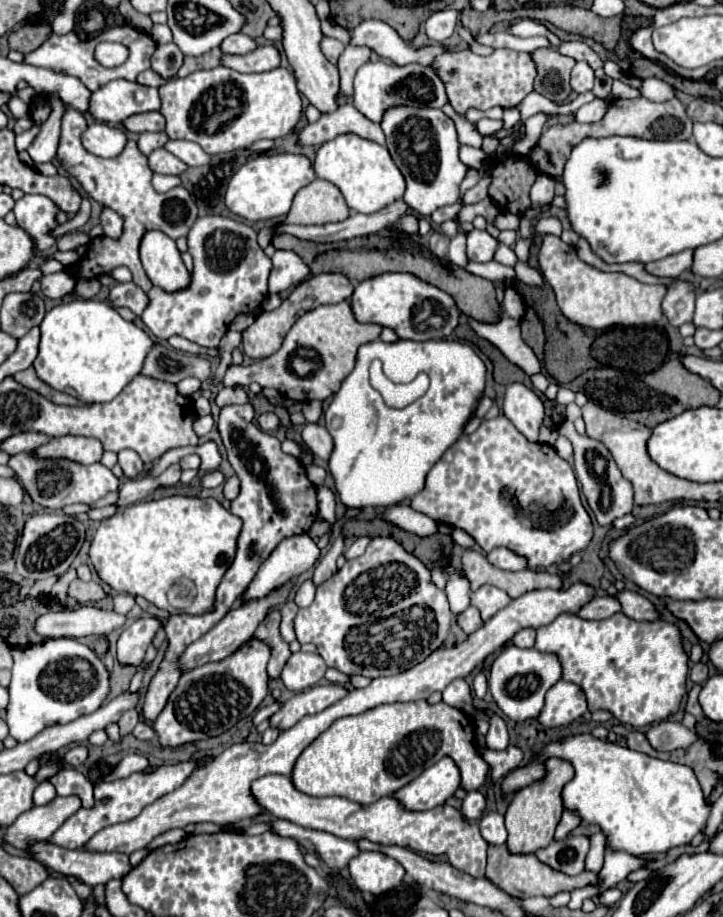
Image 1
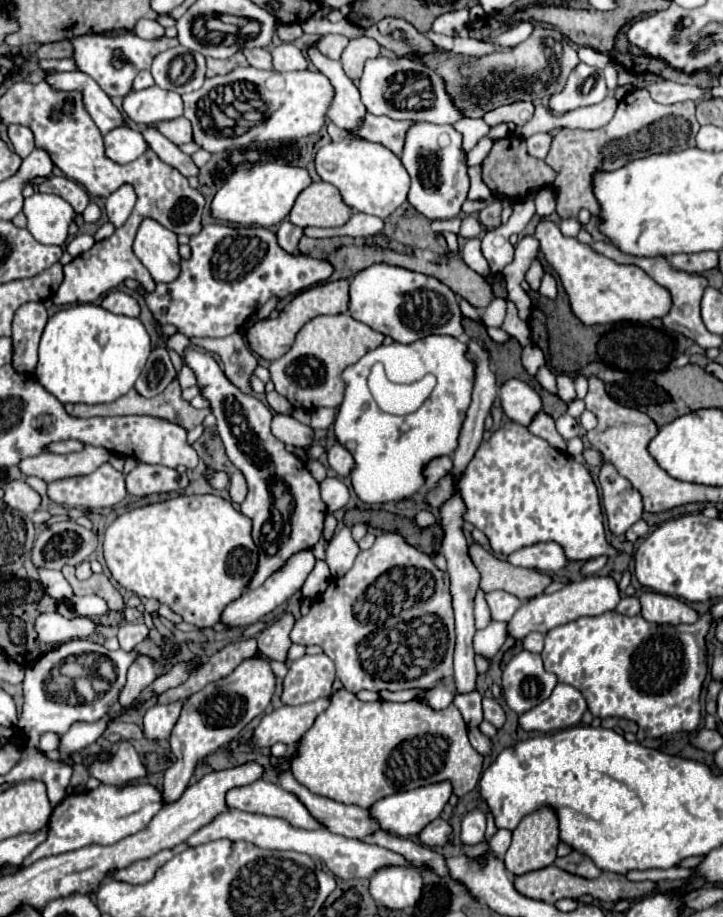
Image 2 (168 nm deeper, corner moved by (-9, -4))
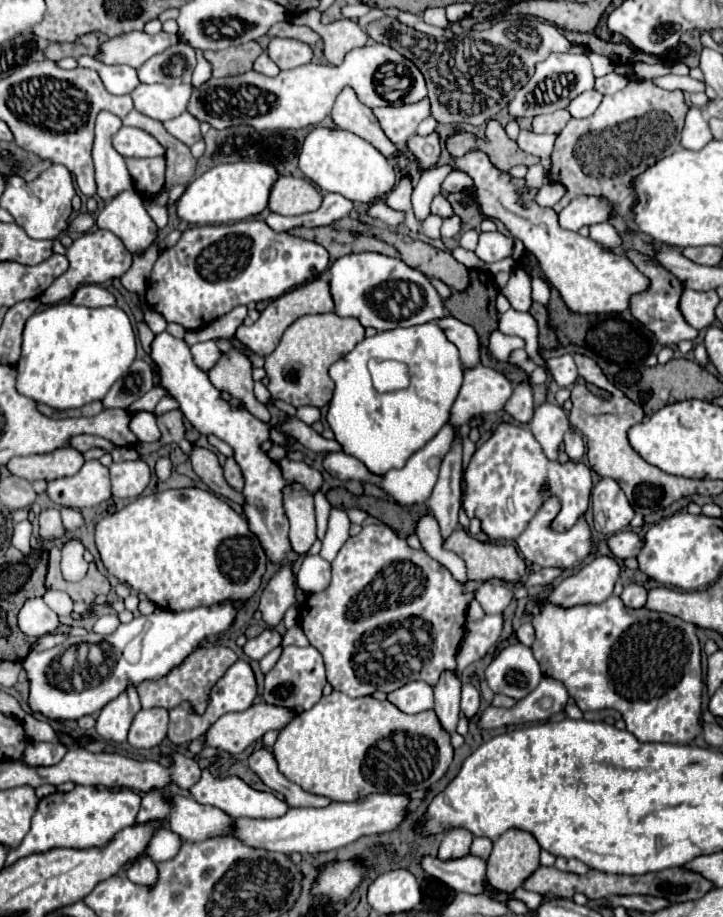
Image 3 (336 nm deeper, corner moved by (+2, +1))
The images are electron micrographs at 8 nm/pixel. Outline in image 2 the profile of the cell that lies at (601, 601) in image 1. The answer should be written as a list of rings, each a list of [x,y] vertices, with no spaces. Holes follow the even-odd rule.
[[[625,596],[625,598],[621,598],[621,602],[619,602],[617,608],[615,608],[615,612],[625,614],[625,616],[637,616],[639,610],[641,610],[641,606],[639,606],[639,600],[637,600],[635,596],[631,596],[631,598]]]

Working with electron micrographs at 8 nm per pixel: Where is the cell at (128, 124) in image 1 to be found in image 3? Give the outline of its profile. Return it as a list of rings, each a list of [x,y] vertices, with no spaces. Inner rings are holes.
[[[182,113],[180,117],[166,121],[164,127],[166,127],[166,131],[170,135],[174,135],[176,139],[180,139],[186,145],[194,145],[196,141],[202,139],[200,121],[194,115],[190,115],[190,113]]]

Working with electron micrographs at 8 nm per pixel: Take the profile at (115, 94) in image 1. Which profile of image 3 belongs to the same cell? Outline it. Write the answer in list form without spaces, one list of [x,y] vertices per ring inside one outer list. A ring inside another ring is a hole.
[[[140,83],[132,91],[134,107],[140,113],[154,117],[158,121],[168,121],[182,115],[186,111],[190,95],[192,95],[192,85],[186,85],[186,83],[180,83],[180,85]]]

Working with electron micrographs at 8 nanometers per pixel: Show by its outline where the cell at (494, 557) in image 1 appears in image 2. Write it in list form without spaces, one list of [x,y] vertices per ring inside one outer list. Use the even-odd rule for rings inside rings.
[[[541,542],[537,546],[521,548],[507,556],[507,562],[521,568],[533,568],[539,572],[557,572],[561,570],[569,560],[565,558],[561,546],[555,542]]]

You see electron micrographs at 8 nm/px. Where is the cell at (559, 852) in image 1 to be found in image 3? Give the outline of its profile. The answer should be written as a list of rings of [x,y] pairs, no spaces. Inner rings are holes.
[[[558,857],[558,859],[556,859],[556,867],[558,867],[560,871],[570,871],[570,873],[578,873],[578,875],[588,873],[588,867],[586,867],[582,861],[578,861],[578,859]]]

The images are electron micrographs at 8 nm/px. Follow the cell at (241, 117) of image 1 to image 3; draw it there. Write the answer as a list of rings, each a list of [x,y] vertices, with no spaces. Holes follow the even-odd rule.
[[[374,43],[352,49],[340,65],[310,63],[290,71],[280,71],[278,77],[262,77],[256,71],[248,71],[238,77],[212,77],[202,89],[194,89],[190,97],[188,111],[198,121],[208,121],[216,129],[226,129],[230,125],[254,125],[256,129],[302,129],[310,125],[318,125],[324,117],[330,115],[335,98],[344,87],[352,87],[358,99],[366,107],[382,107],[386,101],[374,93],[374,73],[386,61],[398,61],[398,65],[406,65],[406,69],[416,71],[416,83],[412,83],[410,93],[406,95],[406,103],[416,103],[426,97],[426,83],[416,65],[404,59],[398,51],[388,45]]]

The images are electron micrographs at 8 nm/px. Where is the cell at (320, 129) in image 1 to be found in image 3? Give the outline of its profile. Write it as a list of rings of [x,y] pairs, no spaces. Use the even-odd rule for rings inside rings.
[[[422,99],[412,105],[376,107],[374,115],[380,121],[384,133],[390,137],[390,141],[402,147],[416,133],[418,123],[430,115],[430,101]]]

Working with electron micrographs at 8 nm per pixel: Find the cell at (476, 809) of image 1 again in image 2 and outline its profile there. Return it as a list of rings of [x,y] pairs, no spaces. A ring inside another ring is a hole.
[[[475,808],[465,814],[463,824],[461,824],[461,842],[463,844],[477,844],[485,838],[485,810]]]

